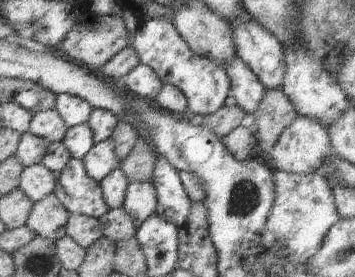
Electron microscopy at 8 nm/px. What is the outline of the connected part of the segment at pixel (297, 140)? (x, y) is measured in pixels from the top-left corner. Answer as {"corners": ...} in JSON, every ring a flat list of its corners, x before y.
{"corners":[[297,115,293,124,290,124,289,128,285,128,285,132,279,136,277,144,269,150,268,154,275,170,302,175,315,173,324,159,333,152,327,126,323,126,317,120,309,120,305,116]]}

